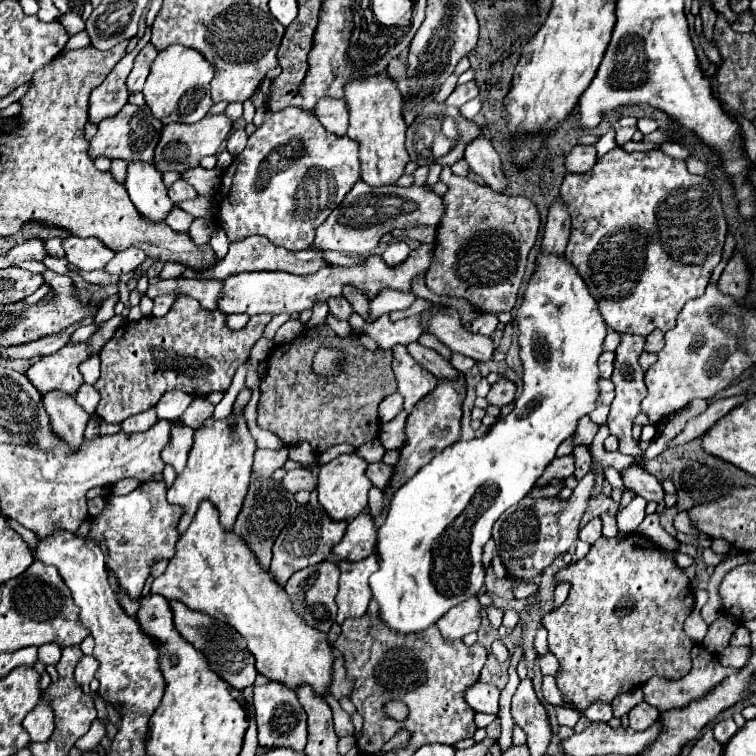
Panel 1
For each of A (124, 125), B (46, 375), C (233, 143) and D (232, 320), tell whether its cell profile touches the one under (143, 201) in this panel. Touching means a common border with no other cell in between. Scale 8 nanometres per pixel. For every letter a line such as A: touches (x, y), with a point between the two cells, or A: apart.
A: touches (140, 160)
B: apart
C: apart
D: apart

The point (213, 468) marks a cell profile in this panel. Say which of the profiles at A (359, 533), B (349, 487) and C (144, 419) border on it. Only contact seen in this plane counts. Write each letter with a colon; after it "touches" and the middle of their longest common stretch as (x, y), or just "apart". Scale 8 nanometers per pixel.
A: apart
B: apart
C: apart

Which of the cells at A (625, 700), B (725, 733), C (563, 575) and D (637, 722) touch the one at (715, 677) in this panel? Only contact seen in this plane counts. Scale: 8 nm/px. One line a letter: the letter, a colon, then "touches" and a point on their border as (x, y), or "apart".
A: touches (642, 693)
B: apart
C: touches (673, 679)
D: touches (652, 705)

